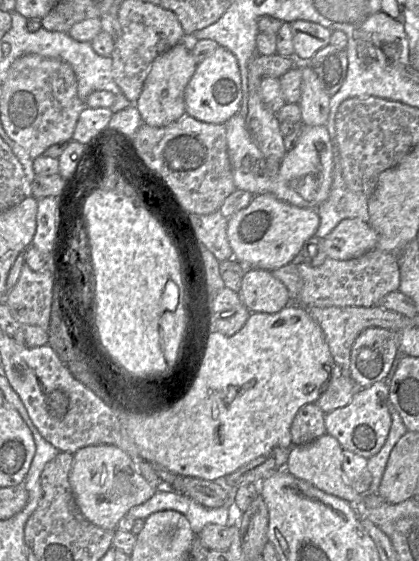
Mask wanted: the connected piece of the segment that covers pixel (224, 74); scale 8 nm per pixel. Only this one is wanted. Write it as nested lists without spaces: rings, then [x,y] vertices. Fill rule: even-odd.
[[[223,46],[198,63],[188,82],[184,99],[186,114],[210,124],[225,124],[239,112],[242,98],[241,74],[235,55]]]

